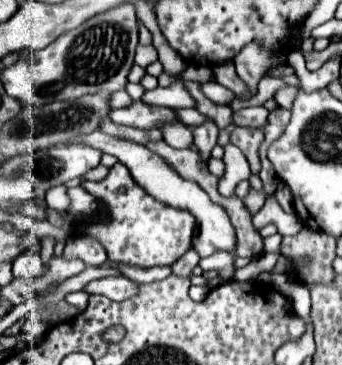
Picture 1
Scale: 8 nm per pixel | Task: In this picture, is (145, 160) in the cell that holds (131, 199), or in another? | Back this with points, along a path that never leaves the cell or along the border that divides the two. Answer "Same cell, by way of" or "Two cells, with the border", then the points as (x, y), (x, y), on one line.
Two cells, with the border (119, 161), (128, 168), (136, 184), (141, 186), (158, 202), (174, 208), (187, 210), (195, 216), (197, 222), (196, 235), (193, 237), (190, 248)

